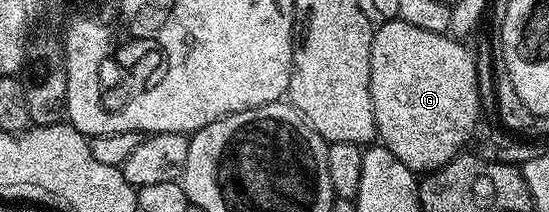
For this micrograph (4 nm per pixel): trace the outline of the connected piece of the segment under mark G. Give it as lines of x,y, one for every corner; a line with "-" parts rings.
400,18
379,24
373,30
370,49
370,97
374,105
376,133
382,146
390,149
390,153
394,153
394,157
398,157
398,161
402,161
402,165
409,167
413,173
427,173
437,171
439,167
445,167
451,159
465,150
464,142
471,137
472,130
480,119
480,79
476,76
476,59
460,43
463,42
451,34
430,33
430,29
418,29
418,25
410,25

